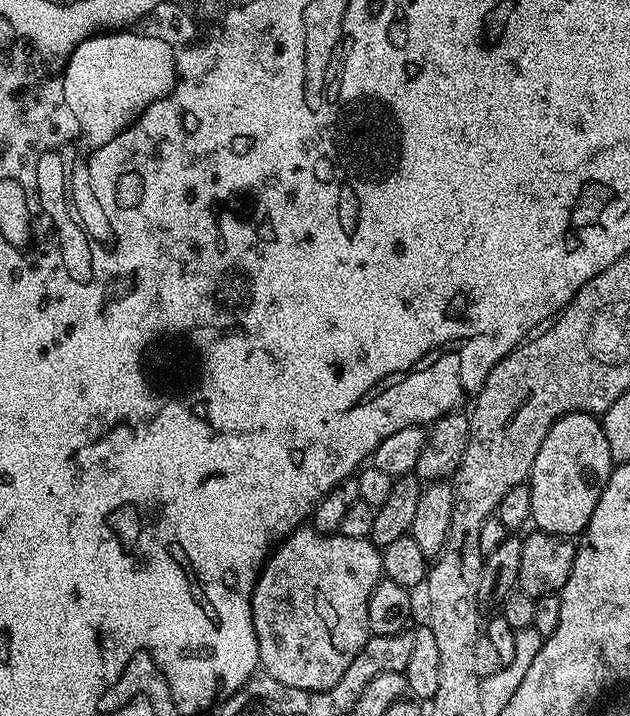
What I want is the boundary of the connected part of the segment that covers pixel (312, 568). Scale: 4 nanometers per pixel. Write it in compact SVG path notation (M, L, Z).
M311 526L295 528L285 536L264 561L260 577L252 591L252 621L258 638L259 667L263 675L278 678L298 690L330 690L350 662L358 658L369 638L368 607L374 586L384 576L381 549L368 538L346 538L331 532L320 532Z

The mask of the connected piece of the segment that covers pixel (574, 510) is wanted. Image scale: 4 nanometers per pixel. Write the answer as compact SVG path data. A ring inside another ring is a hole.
M571 412L558 418L542 438L532 475L526 481L530 486L531 523L555 536L579 537L588 527L613 467L603 423L593 413Z

